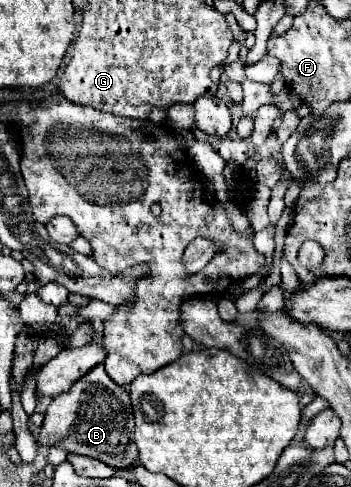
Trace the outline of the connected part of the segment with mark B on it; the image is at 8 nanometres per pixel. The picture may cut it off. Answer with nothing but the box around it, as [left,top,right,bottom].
[39,364,139,470]

